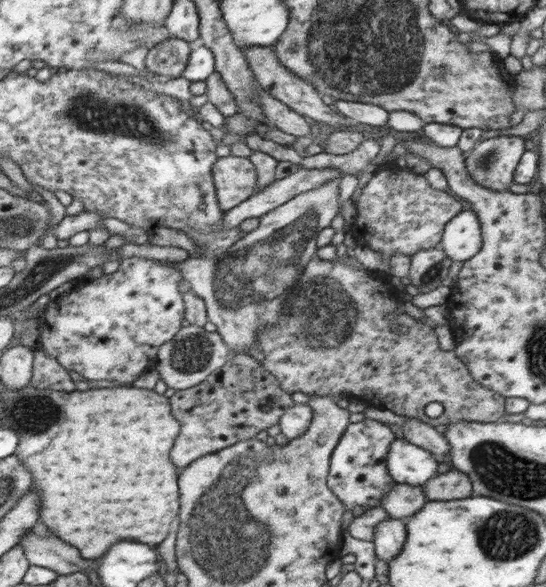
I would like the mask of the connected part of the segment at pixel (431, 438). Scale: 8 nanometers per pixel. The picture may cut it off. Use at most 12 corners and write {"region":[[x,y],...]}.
{"region":[[415,418],[402,428],[404,438],[434,456],[450,454],[436,428]]}

